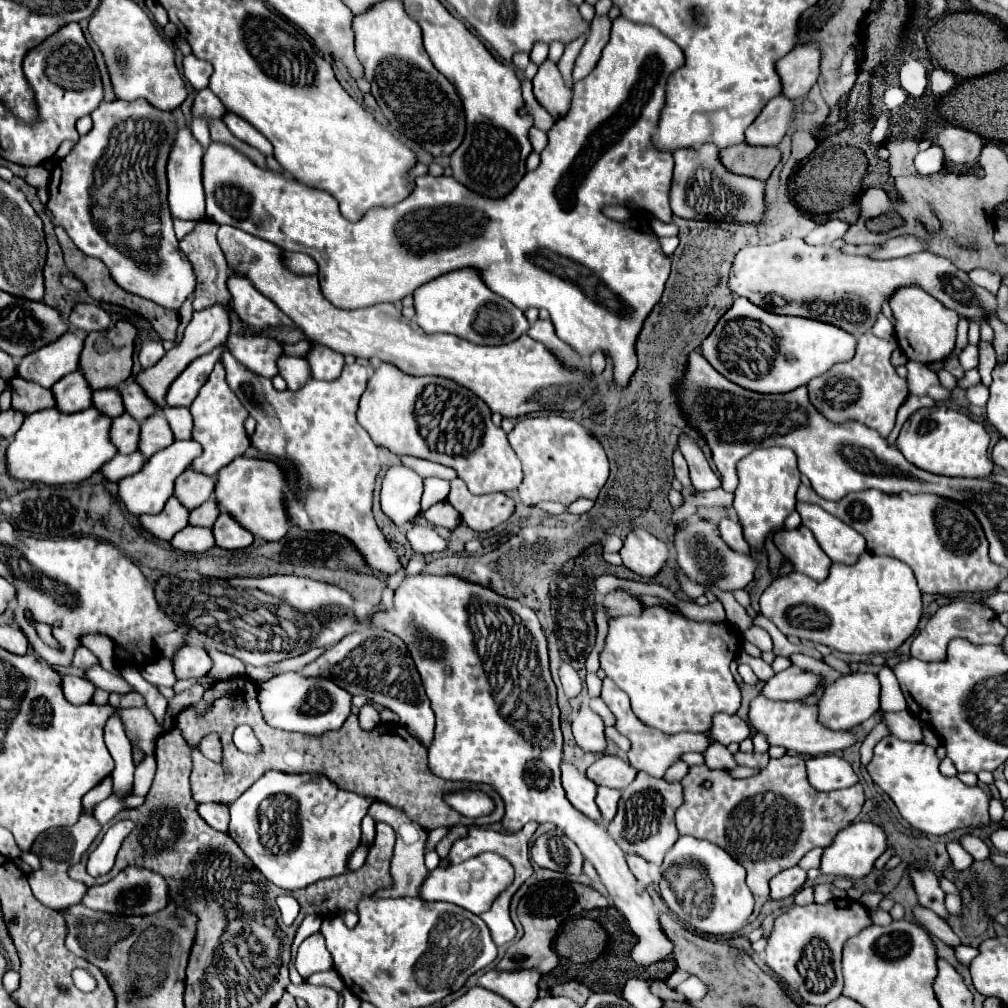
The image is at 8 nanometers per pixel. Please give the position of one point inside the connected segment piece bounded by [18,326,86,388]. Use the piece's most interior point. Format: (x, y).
(46, 366)

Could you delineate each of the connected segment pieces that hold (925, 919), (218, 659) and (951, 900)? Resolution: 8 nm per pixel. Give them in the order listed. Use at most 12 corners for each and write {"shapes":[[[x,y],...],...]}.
{"shapes":[[[916,906],[918,920],[930,934],[950,948],[962,944],[960,938],[938,914]],[[210,650],[212,678],[245,676],[245,665],[224,652]],[[946,895],[945,906],[954,916],[961,916],[960,896]]]}

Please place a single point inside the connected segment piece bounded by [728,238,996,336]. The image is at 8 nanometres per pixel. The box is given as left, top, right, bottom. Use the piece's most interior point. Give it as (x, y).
(791, 277)

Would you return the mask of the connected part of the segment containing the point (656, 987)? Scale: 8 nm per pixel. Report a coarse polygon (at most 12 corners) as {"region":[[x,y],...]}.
{"region":[[654,982],[652,992],[664,1000],[682,1000],[668,982]]}

